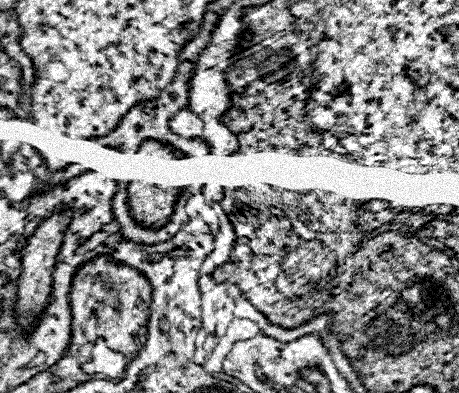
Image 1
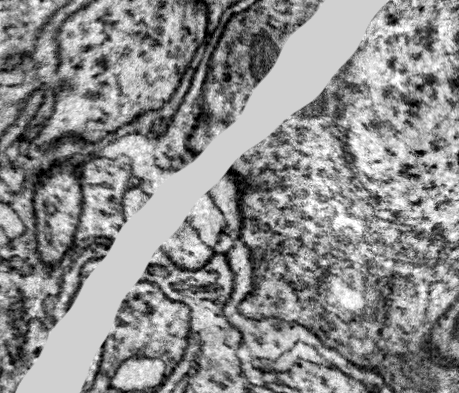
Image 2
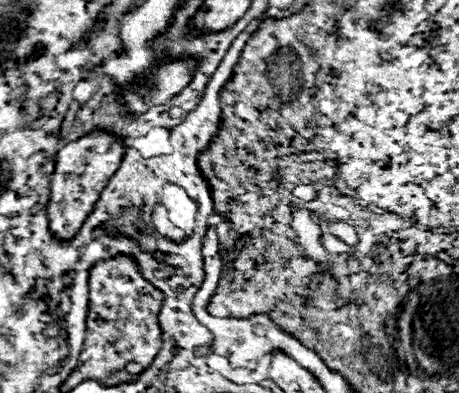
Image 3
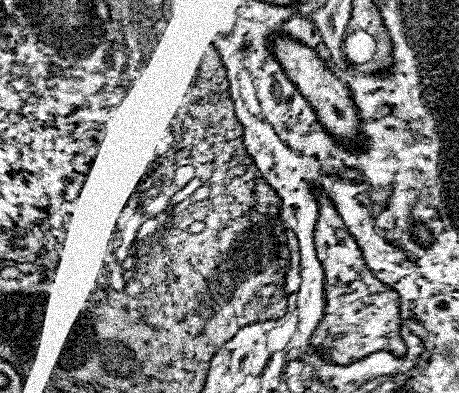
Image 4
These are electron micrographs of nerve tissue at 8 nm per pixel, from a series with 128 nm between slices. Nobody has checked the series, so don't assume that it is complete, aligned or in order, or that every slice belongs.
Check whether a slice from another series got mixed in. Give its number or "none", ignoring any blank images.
none

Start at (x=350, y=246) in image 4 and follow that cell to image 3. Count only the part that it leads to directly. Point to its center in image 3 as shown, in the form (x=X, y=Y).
(x=122, y=327)

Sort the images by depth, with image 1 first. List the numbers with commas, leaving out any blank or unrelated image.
1, 2, 3, 4

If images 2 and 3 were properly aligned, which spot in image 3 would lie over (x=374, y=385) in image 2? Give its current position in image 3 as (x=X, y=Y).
(x=352, y=375)

